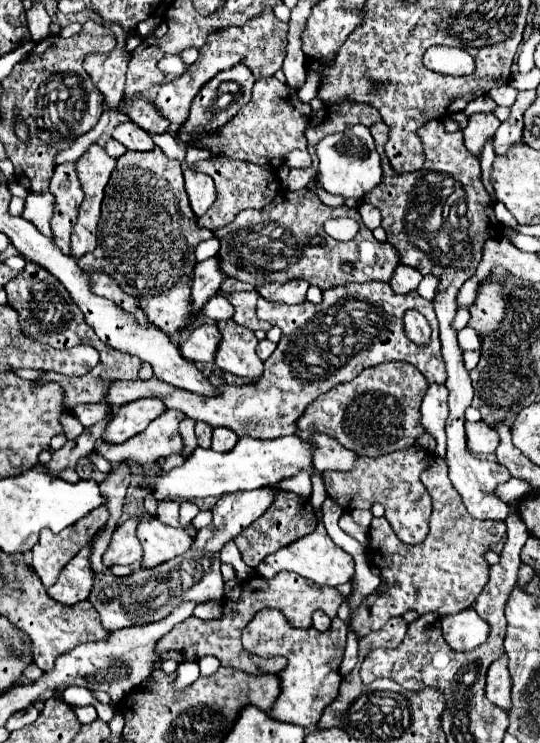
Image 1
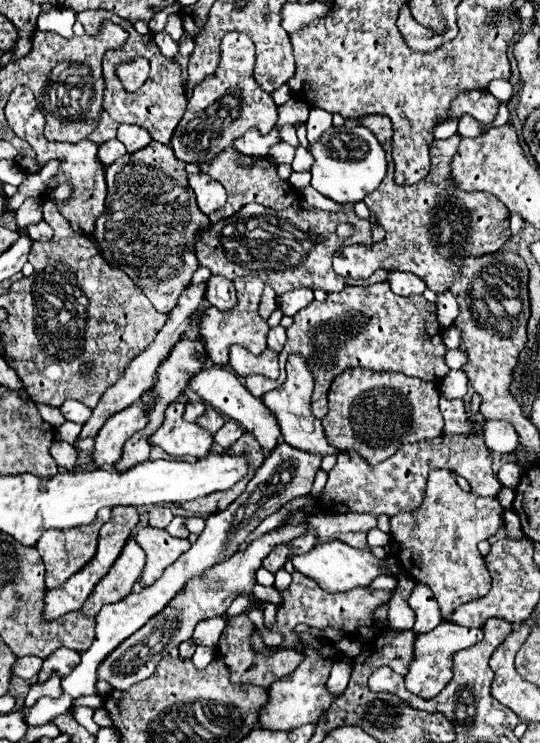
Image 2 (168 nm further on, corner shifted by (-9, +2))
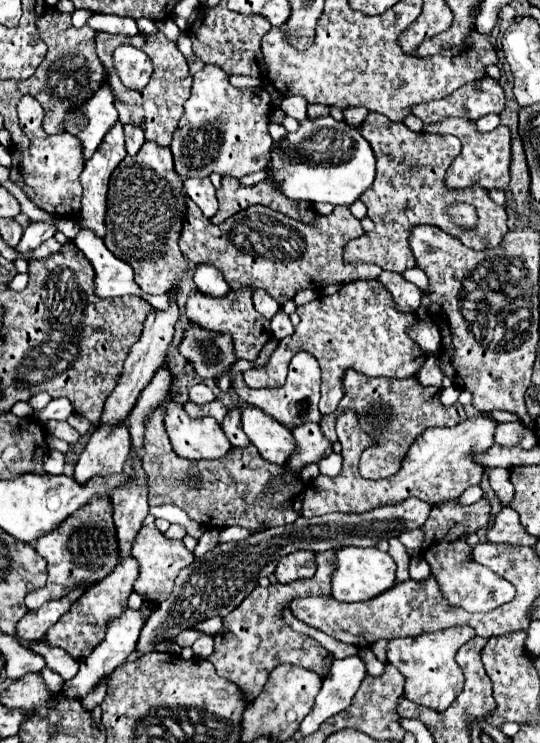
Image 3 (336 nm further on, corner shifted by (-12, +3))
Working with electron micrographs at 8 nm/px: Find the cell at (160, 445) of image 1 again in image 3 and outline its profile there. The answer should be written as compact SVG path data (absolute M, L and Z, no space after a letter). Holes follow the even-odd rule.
M170 402L166 406L164 424L172 450L182 458L212 460L224 456L232 448L214 418L190 418L180 402Z

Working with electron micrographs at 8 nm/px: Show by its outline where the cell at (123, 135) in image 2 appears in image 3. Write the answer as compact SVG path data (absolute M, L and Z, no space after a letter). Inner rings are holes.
M126 124L124 126L124 134L126 134L126 150L128 150L128 156L136 156L138 150L142 148L142 144L146 142L142 128L140 126L134 126L134 124Z

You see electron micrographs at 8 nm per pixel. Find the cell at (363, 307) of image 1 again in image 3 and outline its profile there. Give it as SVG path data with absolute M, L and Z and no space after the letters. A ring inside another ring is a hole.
M356 280L348 286L344 284L332 296L318 296L316 300L298 306L300 324L294 334L278 344L268 366L264 370L250 368L244 372L244 382L252 388L272 388L284 386L286 368L290 358L298 350L310 352L320 362L322 370L322 400L320 412L330 414L342 400L342 376L348 368L362 372L366 376L390 376L390 378L412 378L420 372L426 358L420 346L408 334L410 326L418 324L418 316L410 312L400 312L388 288L380 280Z

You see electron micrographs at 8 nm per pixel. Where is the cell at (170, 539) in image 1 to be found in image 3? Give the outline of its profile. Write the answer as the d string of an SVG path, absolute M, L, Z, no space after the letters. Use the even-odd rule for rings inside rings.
M148 516L144 520L144 524L134 540L132 556L140 562L140 576L134 584L134 590L138 594L142 594L146 602L152 602L152 604L166 600L174 588L174 580L180 574L180 570L194 562L194 554L184 546L182 540L170 540L154 526L154 516Z

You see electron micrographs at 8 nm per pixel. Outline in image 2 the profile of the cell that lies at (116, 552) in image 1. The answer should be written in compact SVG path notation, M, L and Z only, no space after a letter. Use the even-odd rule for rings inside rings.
M131 537L125 549L121 551L119 559L109 569L109 573L97 583L89 599L83 603L81 613L87 617L95 617L103 605L125 599L131 593L133 583L139 579L143 565L145 565L145 553Z

